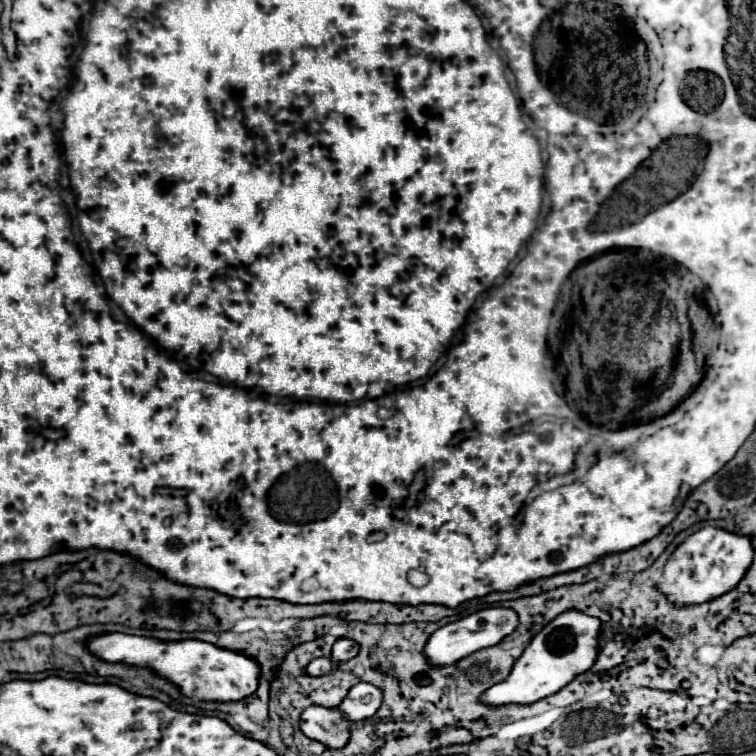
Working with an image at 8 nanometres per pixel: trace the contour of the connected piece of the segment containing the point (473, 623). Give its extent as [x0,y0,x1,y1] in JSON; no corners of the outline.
[423,608,517,668]

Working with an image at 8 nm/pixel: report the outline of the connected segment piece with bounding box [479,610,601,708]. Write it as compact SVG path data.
M569 610L559 614L553 622L549 622L525 648L521 658L515 662L511 674L487 688L481 694L481 704L485 706L505 706L505 704L533 704L541 698L547 698L567 686L577 674L589 670L597 660L597 634L599 634L597 618L581 614L577 610Z

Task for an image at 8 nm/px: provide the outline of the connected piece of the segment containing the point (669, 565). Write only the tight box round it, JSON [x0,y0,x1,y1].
[657,526,755,608]

